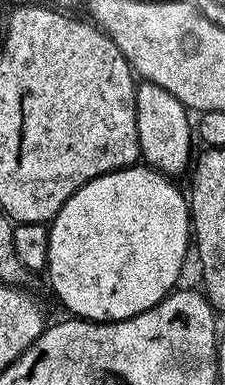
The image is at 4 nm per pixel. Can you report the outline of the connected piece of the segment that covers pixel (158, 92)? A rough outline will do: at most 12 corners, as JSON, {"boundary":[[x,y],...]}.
{"boundary":[[155,83],[137,85],[144,164],[177,175],[195,145],[190,114]]}

